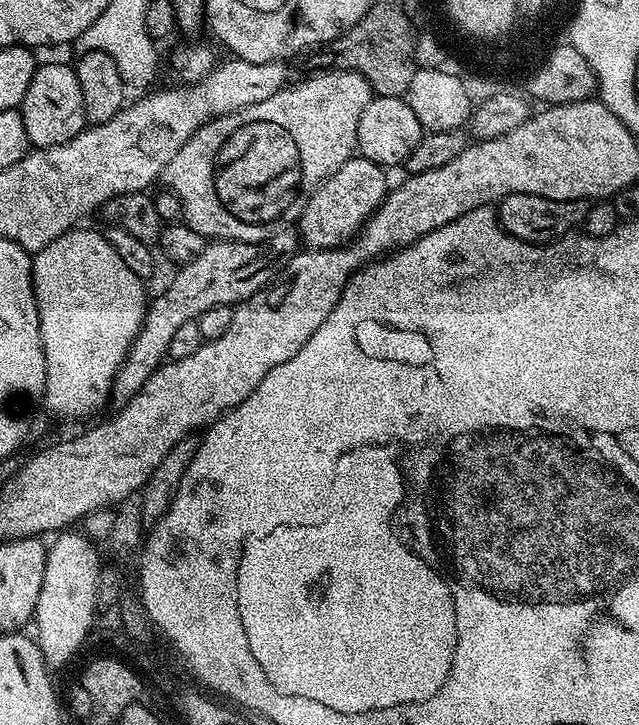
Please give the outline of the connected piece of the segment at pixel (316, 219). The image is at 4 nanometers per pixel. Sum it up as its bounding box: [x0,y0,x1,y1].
[298,154,390,249]

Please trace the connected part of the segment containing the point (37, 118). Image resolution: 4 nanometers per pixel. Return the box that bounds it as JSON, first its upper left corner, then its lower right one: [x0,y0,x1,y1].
[18,63,86,149]

